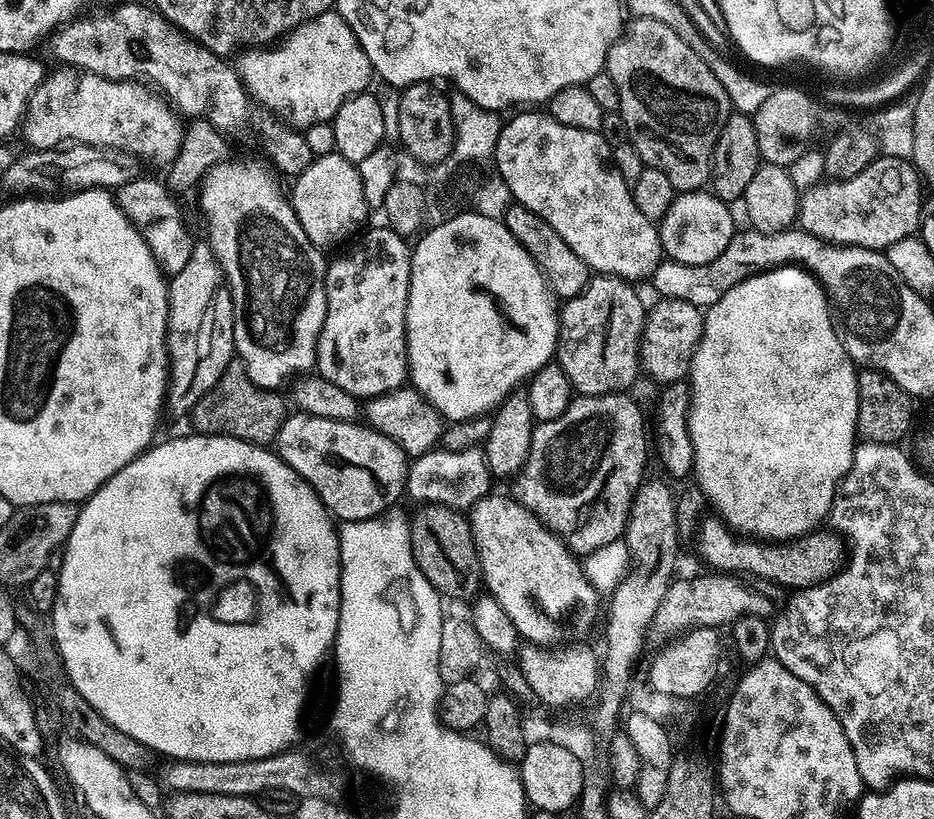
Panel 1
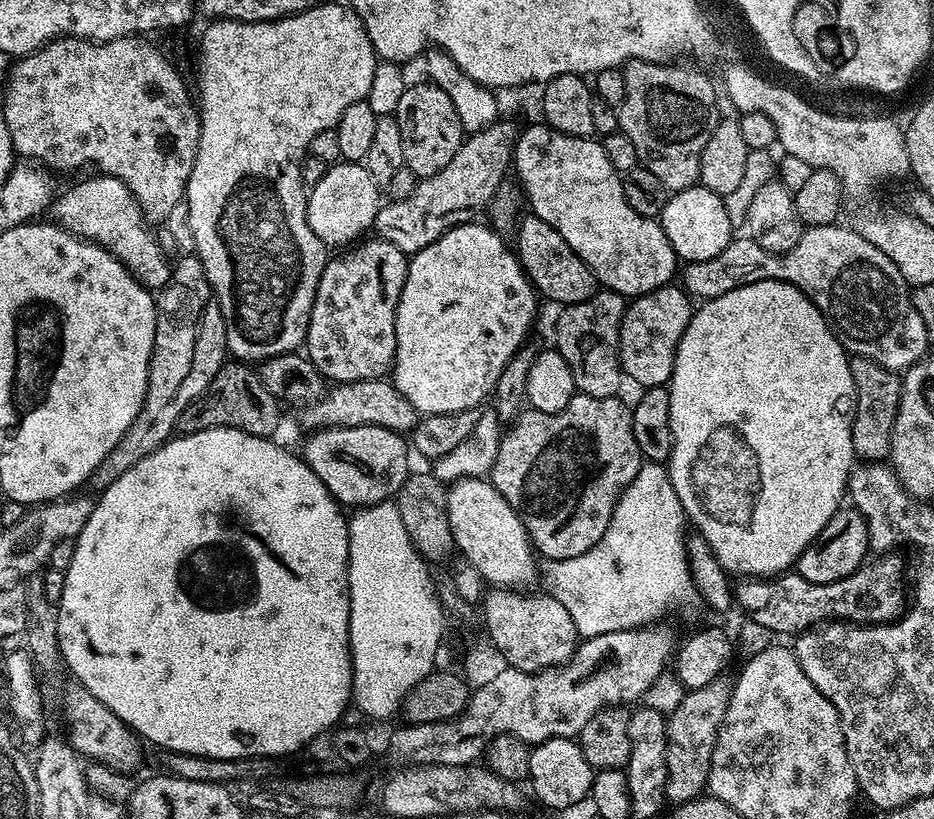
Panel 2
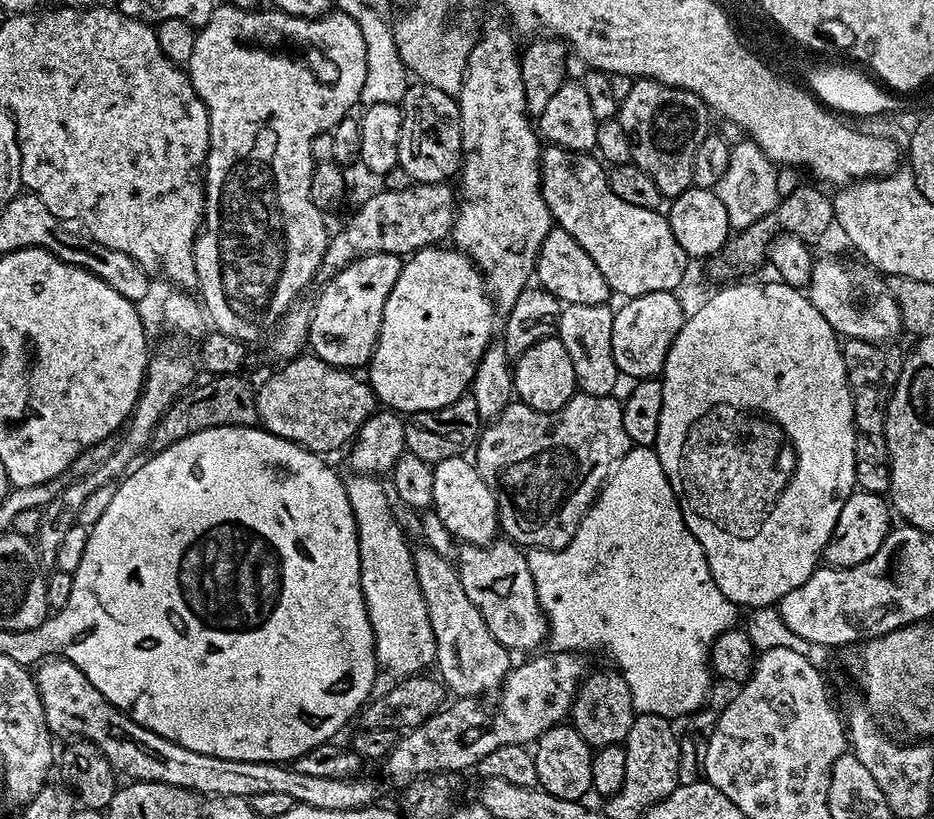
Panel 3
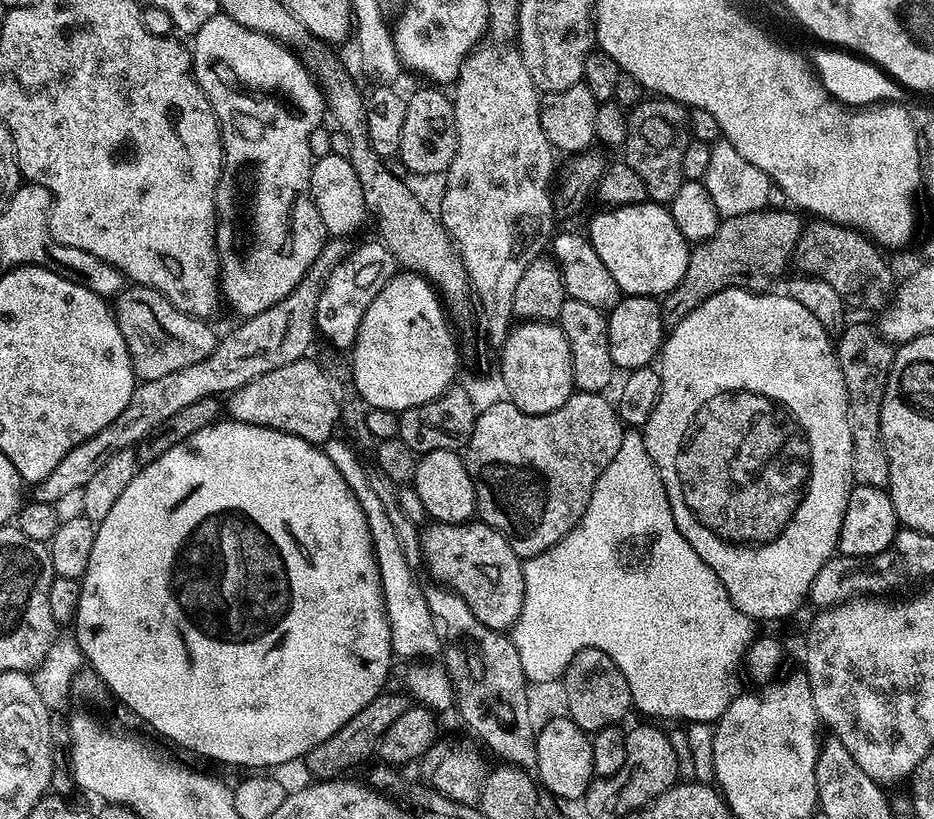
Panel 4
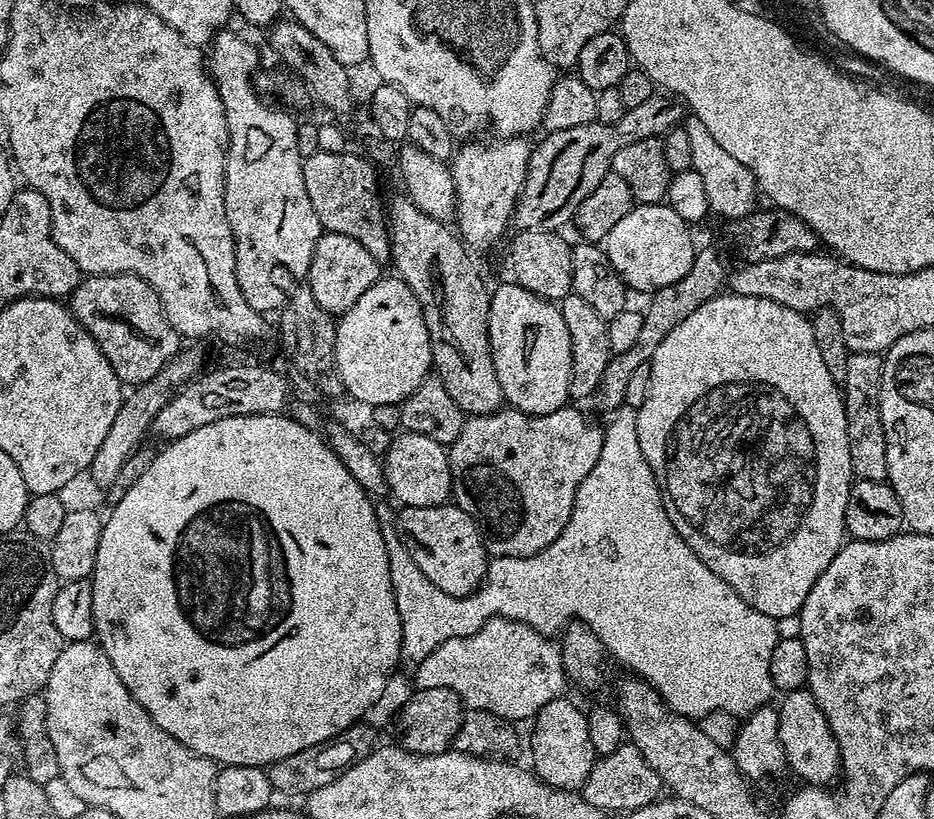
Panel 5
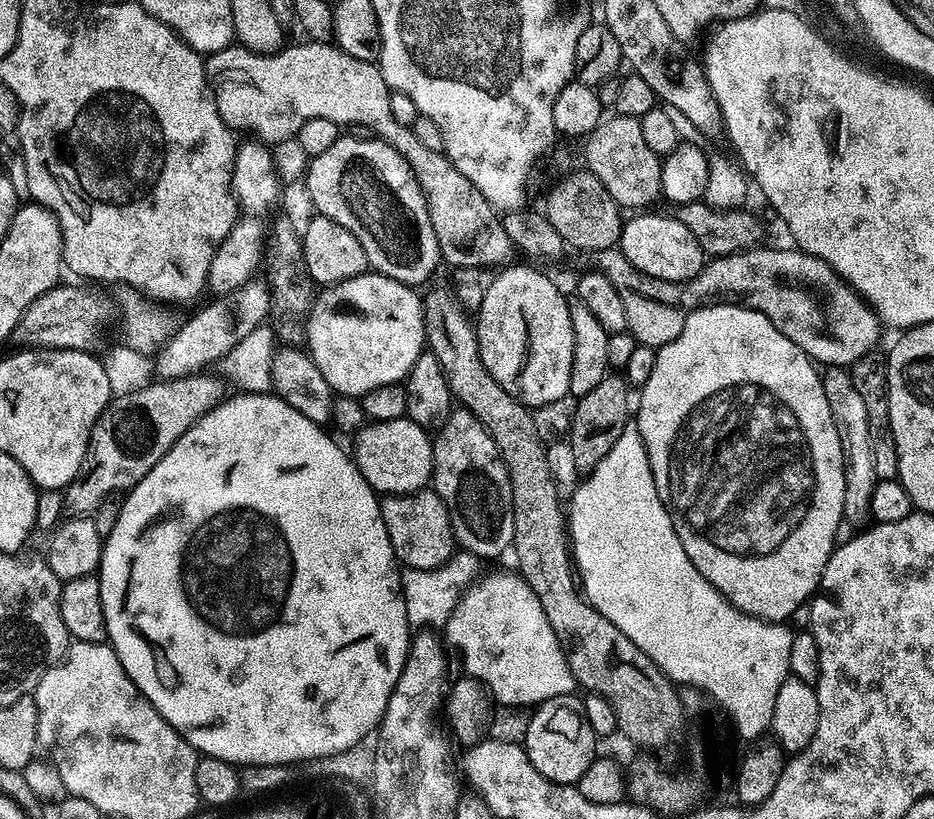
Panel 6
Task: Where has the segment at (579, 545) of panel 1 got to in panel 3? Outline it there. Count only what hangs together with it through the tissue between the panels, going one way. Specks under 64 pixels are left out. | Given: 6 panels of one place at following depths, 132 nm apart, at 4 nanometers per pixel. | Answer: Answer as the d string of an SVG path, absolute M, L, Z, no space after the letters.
M577 394L557 412L539 412L529 404L513 402L481 431L474 445L474 463L482 482L494 494L500 528L511 543L528 550L564 548L574 538L588 507L595 502L604 481L630 447L626 426L622 426L622 404L616 399L615 395Z

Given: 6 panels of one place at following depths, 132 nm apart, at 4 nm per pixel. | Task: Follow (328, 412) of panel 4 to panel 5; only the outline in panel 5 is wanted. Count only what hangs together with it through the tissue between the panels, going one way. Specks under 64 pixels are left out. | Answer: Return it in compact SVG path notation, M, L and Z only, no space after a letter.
M232 364L229 368L216 368L213 372L205 371L197 375L183 390L176 393L158 414L154 428L160 431L164 442L171 442L206 426L231 416L275 416L289 407L288 380L280 372L267 368L264 364Z

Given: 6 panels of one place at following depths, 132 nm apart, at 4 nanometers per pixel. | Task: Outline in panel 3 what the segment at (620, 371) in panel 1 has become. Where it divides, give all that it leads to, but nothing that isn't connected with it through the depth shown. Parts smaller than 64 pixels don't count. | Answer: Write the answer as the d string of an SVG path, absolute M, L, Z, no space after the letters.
M566 304L560 309L558 335L570 362L574 362L576 387L585 396L610 396L617 390L618 373L614 354L610 350L610 334L614 326L614 312L608 304L578 306Z

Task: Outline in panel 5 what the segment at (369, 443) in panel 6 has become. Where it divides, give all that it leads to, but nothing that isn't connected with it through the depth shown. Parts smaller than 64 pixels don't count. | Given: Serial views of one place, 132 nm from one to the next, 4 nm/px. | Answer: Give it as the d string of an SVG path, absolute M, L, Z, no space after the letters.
M401 431L382 457L385 482L391 498L405 508L449 503L452 495L448 448L423 434Z

